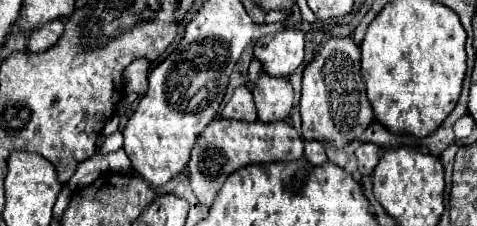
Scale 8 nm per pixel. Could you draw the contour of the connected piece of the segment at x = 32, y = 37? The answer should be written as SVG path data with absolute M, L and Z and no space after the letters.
M52 21L52 23L40 25L38 29L34 29L34 31L28 35L28 45L26 45L26 49L28 49L30 53L42 53L44 49L52 47L52 45L58 41L62 29L64 29L62 21Z

